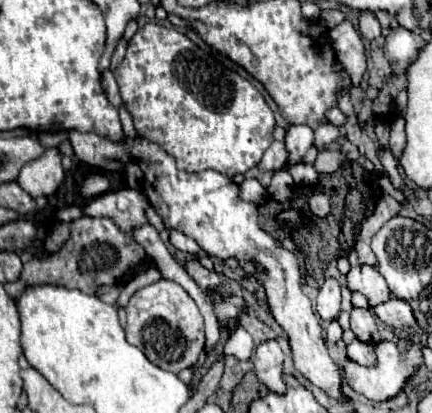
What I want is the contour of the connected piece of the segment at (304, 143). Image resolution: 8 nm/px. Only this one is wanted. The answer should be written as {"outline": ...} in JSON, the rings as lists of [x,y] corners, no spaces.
{"outline":[[[291,126],[285,136],[285,146],[289,150],[289,162],[297,164],[303,160],[305,152],[311,148],[315,136],[309,126]]]}

